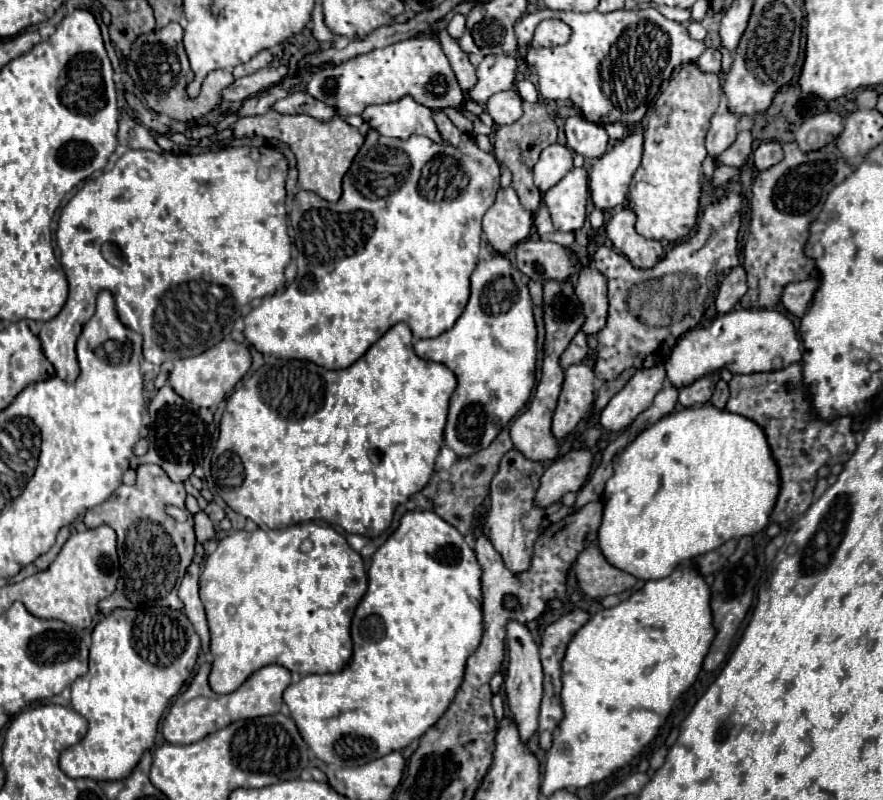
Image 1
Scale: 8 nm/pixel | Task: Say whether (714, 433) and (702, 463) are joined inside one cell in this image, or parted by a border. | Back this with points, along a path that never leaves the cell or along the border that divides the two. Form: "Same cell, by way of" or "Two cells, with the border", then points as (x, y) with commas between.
Same cell, by way of (707, 448)

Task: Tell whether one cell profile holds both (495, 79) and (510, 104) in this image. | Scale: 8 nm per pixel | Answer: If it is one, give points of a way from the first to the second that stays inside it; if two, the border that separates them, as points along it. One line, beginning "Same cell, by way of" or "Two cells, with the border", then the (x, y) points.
Two cells, with the border (485, 107), (487, 101), (493, 95), (495, 95), (495, 93), (515, 89)

